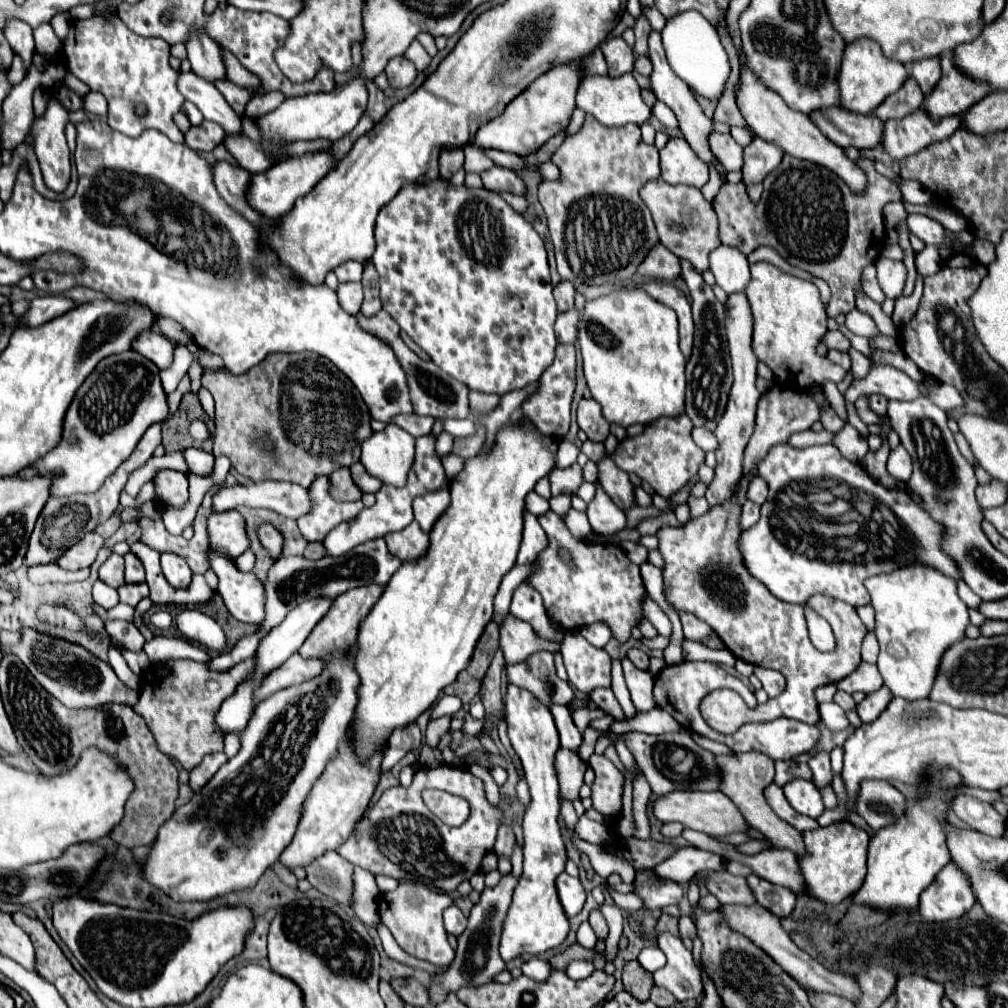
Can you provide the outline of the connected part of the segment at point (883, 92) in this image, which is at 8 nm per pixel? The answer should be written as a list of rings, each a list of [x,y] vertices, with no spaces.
[[[860,38],[856,40],[856,44],[848,44],[844,48],[840,76],[838,76],[838,88],[840,88],[838,108],[858,114],[870,114],[874,108],[882,104],[882,100],[886,100],[892,92],[896,92],[906,78],[908,70],[902,64],[894,60],[884,60],[882,50],[874,40]]]

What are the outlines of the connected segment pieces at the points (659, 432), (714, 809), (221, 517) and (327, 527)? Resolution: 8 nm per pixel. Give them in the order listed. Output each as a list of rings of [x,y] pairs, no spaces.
[[[686,414],[676,418],[660,418],[652,422],[640,436],[628,438],[618,444],[616,452],[610,456],[618,468],[624,472],[634,472],[646,480],[654,492],[662,498],[670,498],[678,492],[692,476],[696,476],[700,464],[704,462],[704,452],[692,440],[692,420]]]
[[[672,790],[664,796],[658,796],[652,804],[652,812],[662,822],[680,822],[686,828],[710,834],[710,836],[724,836],[732,832],[744,832],[748,824],[724,794],[720,792],[688,792],[688,790]]]
[[[212,512],[208,518],[208,542],[210,548],[220,552],[220,556],[240,556],[250,548],[246,536],[246,524],[242,514],[234,512]]]
[[[320,476],[308,488],[314,506],[308,516],[298,518],[298,528],[308,542],[322,542],[332,528],[336,528],[340,522],[352,520],[364,508],[362,502],[336,502],[328,494],[328,486],[328,478]]]

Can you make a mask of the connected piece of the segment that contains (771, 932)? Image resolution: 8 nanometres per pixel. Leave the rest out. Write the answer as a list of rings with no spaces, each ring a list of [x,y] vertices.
[[[752,904],[752,906],[720,906],[718,908],[720,916],[724,916],[724,922],[740,932],[742,936],[746,936],[750,942],[754,942],[758,948],[762,948],[778,966],[784,968],[784,972],[788,972],[800,986],[806,986],[806,988],[814,988],[814,990],[820,990],[820,992],[830,992],[830,994],[838,994],[838,996],[844,996],[848,1000],[856,1000],[860,996],[860,988],[856,986],[856,982],[850,978],[850,976],[844,976],[844,974],[834,974],[830,970],[826,970],[818,960],[810,958],[804,950],[800,950],[792,940],[790,936],[786,934],[786,930],[782,928],[780,920],[776,916],[772,916],[766,908],[758,906],[758,904]]]

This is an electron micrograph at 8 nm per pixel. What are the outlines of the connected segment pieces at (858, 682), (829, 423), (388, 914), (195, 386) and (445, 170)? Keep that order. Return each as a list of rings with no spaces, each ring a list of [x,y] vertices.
[[[862,662],[856,672],[848,674],[844,680],[840,680],[836,684],[838,690],[844,690],[848,694],[854,694],[858,690],[862,692],[876,692],[876,688],[882,686],[882,676],[878,672],[878,668],[874,664],[868,664],[868,662]]]
[[[828,408],[828,410],[822,414],[820,422],[822,422],[824,430],[828,430],[828,432],[840,432],[840,428],[844,426],[844,422],[836,416],[836,412],[834,412],[832,408]]]
[[[400,882],[392,892],[386,892],[378,898],[380,920],[388,926],[394,940],[408,954],[428,960],[430,964],[450,964],[454,960],[454,950],[448,944],[448,934],[442,924],[442,912],[452,904],[452,898],[444,892],[430,890],[418,882]]]
[[[194,360],[192,366],[190,367],[188,371],[188,375],[191,381],[191,389],[192,392],[195,393],[196,395],[199,392],[199,389],[201,387],[201,377],[203,374],[203,369],[200,367],[198,362]]]
[[[452,148],[452,150],[444,150],[440,154],[440,176],[442,178],[450,178],[454,172],[458,172],[464,164],[464,152],[460,148]]]

